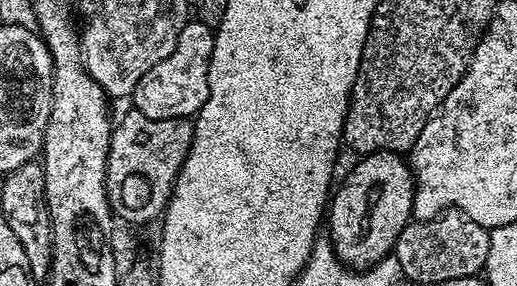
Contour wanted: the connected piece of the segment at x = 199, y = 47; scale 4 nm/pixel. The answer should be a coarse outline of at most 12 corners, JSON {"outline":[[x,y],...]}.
{"outline":[[186,22],[133,90],[139,113],[192,119],[209,95],[214,27]]}

